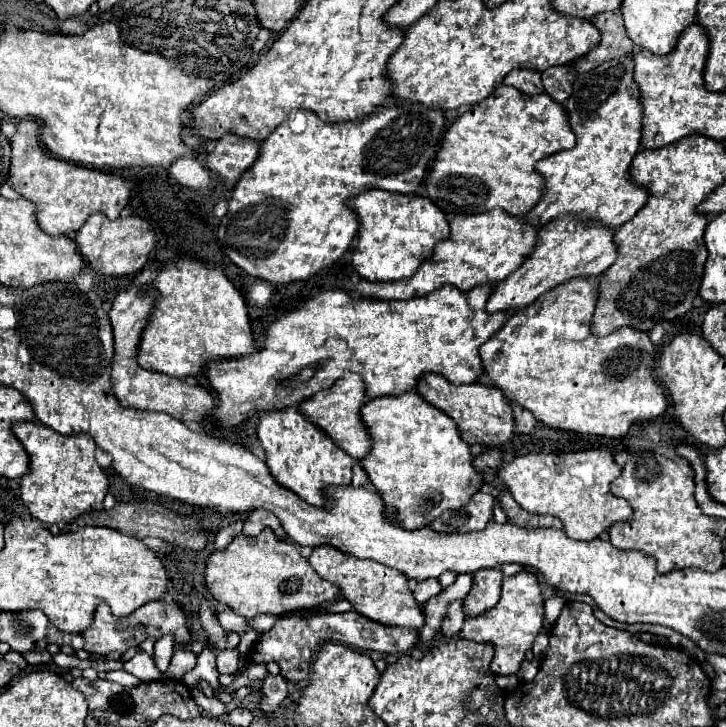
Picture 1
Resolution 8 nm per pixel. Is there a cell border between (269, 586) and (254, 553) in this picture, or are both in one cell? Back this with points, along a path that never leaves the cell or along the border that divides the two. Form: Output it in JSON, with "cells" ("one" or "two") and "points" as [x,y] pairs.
{"cells":"one","points":[[266,565]]}

